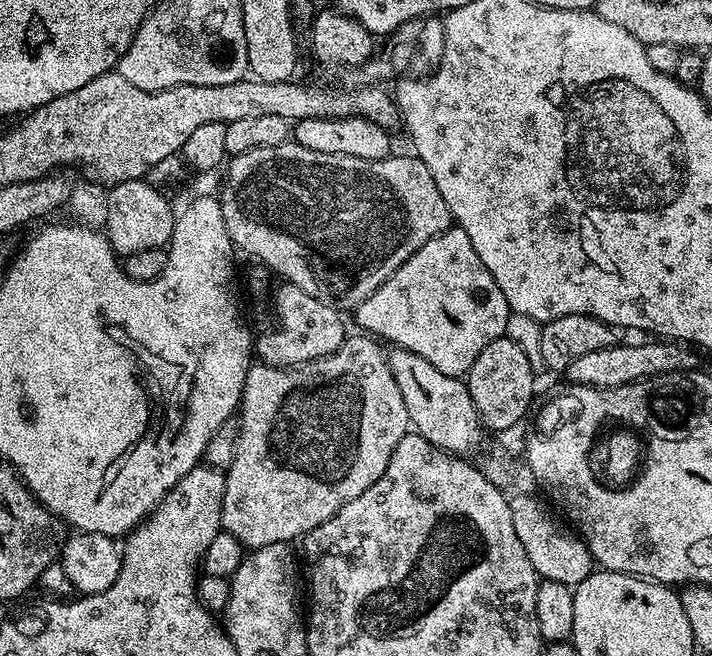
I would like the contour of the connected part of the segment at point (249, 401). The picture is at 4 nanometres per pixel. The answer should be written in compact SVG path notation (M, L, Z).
M349 335L334 354L314 358L305 364L296 364L292 368L275 368L259 362L253 362L248 367L238 409L240 437L236 443L234 462L226 469L222 518L220 519L223 531L234 534L234 538L238 538L238 542L243 544L245 549L270 546L274 542L286 544L295 541L295 536L303 537L310 530L322 526L322 522L334 518L334 514L338 514L338 510L343 504L354 502L354 498L358 498L358 494L362 494L362 490L374 486L374 482L378 482L378 478L382 478L386 466L390 466L390 454L394 454L398 442L402 442L402 438L409 432L406 402L402 402L402 393L398 391L398 382L394 382L394 374L390 374L388 369L385 349L383 347L380 349L381 345L371 335L359 335Z

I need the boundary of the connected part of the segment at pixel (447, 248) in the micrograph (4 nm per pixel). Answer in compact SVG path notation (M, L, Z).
M455 226L430 238L426 246L410 254L410 258L354 310L365 333L426 358L426 362L438 366L442 374L459 377L474 366L474 358L478 358L490 342L505 335L509 313L498 282L494 282L490 270L482 266L482 258L478 258L466 230Z

